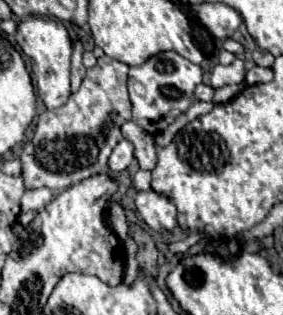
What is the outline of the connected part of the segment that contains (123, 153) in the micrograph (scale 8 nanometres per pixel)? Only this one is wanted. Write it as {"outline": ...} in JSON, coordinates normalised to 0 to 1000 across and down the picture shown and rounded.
{"outline":[[[431,444],[403,476],[396,476],[396,495],[389,495],[389,540],[396,546],[424,546],[438,533],[452,533],[452,521],[466,514],[473,502],[473,463],[466,451],[452,444]]]}

